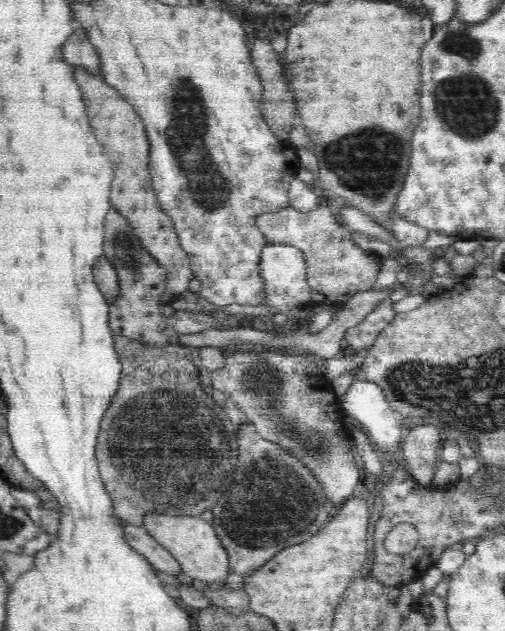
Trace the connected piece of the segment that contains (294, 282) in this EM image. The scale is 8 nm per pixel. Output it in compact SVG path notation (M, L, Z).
M268 244L263 247L259 259L259 272L266 293L262 304L267 304L274 311L288 313L294 308L315 306L319 300L307 284L307 266L303 259L303 251L286 244Z

